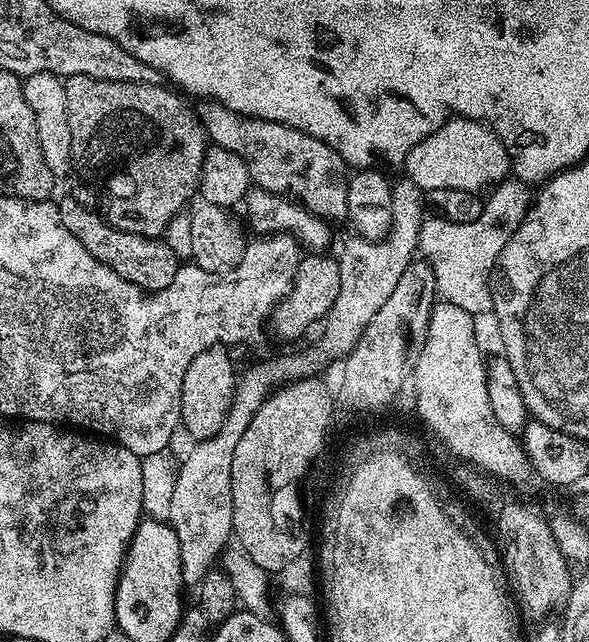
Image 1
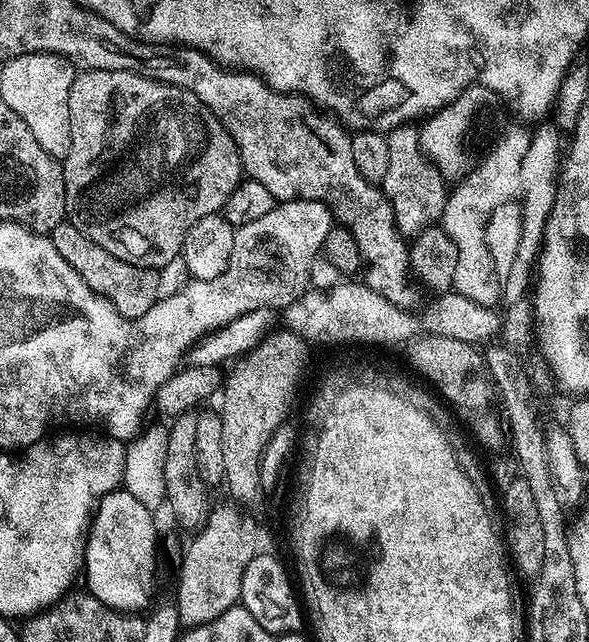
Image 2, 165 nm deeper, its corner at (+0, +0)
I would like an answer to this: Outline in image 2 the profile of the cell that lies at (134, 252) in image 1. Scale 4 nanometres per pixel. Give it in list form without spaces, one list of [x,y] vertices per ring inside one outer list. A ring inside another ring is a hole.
[[[67,222],[54,226],[50,235],[58,254],[62,254],[62,258],[66,258],[66,262],[70,262],[74,270],[78,270],[82,282],[86,282],[86,286],[90,286],[90,290],[94,290],[98,295],[105,296],[116,307],[118,314],[136,320],[149,312],[160,299],[158,294],[160,273],[157,269],[134,266],[130,262],[122,262],[122,258],[114,258],[110,250],[102,250],[98,242],[86,238],[86,234],[78,230],[78,226]]]

